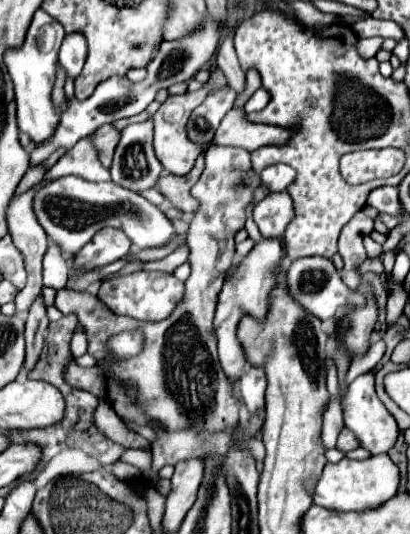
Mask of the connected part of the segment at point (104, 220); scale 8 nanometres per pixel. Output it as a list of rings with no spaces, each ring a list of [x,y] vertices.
[[[80,177],[56,179],[36,193],[34,211],[48,237],[60,245],[64,255],[78,253],[80,247],[84,247],[84,243],[88,243],[88,239],[92,239],[92,235],[102,227],[122,229],[140,249],[162,247],[176,235],[172,221],[156,205],[140,193],[116,187],[112,181],[92,183]]]

